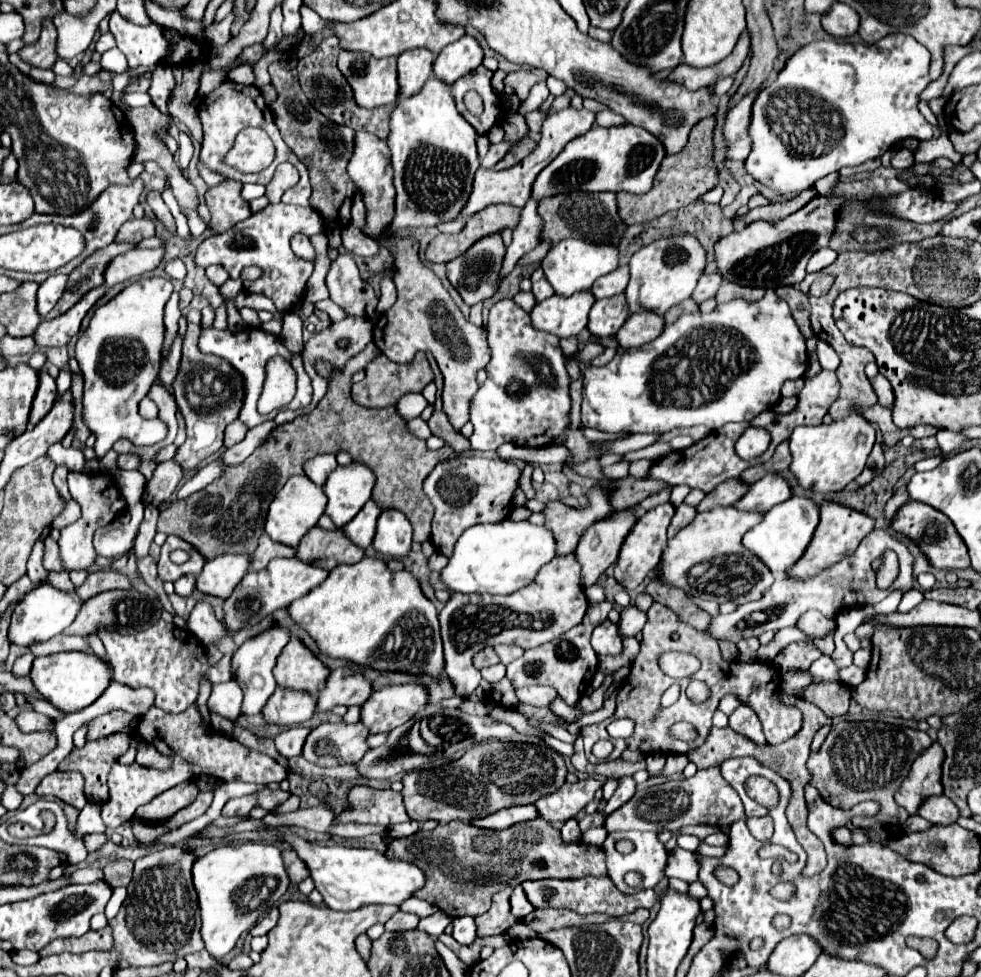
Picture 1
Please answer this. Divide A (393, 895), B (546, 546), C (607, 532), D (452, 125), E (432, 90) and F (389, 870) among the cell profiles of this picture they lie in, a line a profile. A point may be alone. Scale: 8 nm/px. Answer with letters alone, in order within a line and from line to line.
A F
B
C
D E

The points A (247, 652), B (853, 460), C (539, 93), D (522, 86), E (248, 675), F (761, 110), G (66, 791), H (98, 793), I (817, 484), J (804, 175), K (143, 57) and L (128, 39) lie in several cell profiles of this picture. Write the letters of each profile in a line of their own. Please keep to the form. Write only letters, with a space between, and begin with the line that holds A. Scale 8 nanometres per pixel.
A E
B I
C
D
F J
G
H
K L

